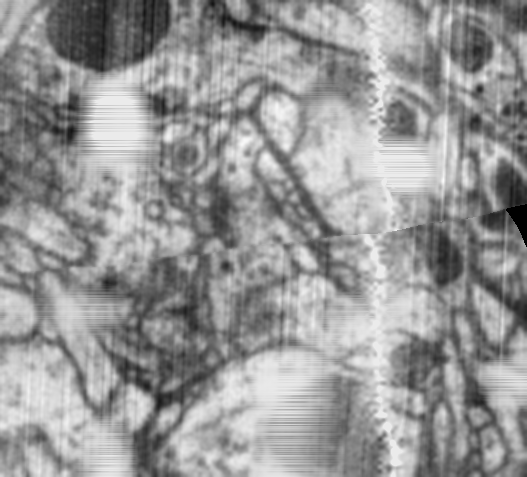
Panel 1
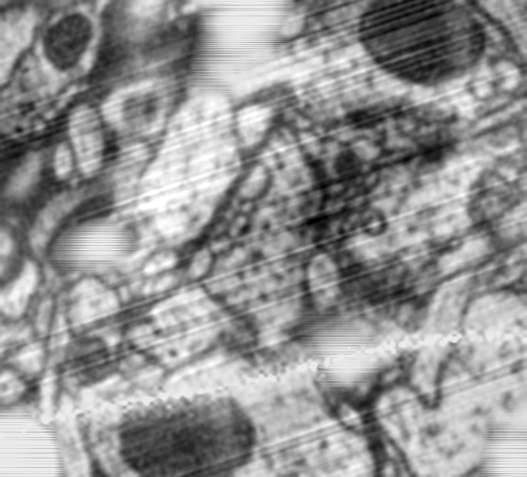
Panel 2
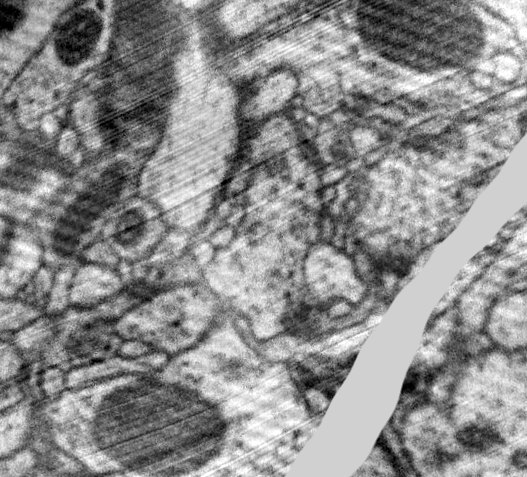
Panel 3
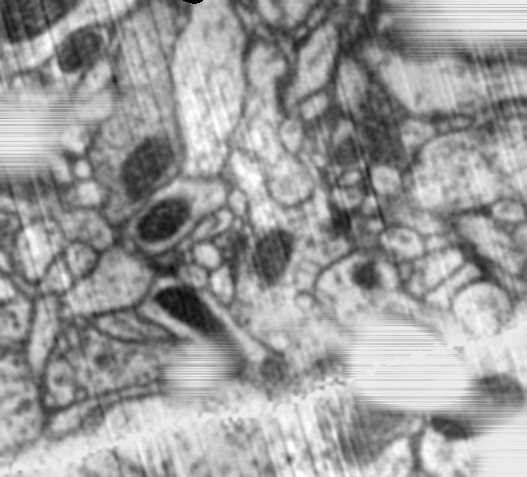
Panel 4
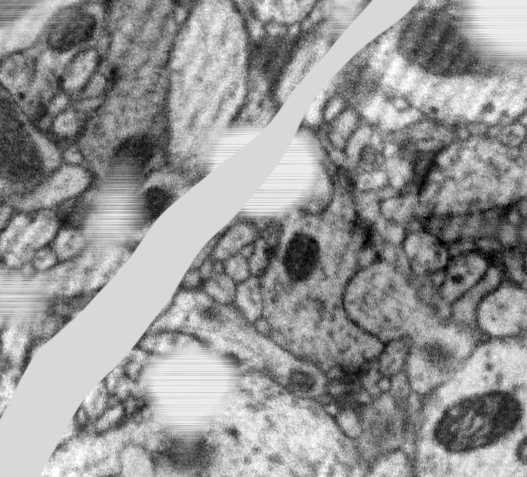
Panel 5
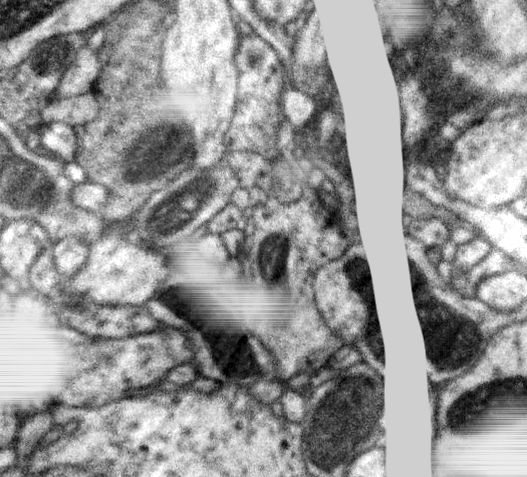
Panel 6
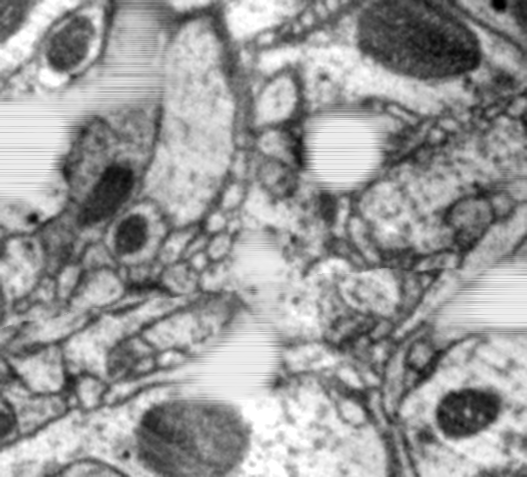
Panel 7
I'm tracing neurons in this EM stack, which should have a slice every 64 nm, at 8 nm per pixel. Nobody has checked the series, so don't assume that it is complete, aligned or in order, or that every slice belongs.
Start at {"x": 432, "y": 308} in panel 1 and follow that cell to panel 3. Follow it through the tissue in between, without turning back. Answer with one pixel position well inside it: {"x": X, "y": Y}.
{"x": 93, "y": 284}

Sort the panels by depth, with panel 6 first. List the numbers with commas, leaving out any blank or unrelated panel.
6, 4, 5, 7, 3, 2, 1

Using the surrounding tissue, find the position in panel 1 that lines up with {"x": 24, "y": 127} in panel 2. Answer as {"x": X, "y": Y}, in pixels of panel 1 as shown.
{"x": 506, "y": 133}

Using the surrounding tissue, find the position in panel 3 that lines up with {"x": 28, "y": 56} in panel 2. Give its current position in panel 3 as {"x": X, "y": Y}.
{"x": 35, "y": 51}

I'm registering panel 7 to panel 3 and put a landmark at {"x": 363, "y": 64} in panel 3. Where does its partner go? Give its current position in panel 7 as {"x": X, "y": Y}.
{"x": 361, "y": 76}

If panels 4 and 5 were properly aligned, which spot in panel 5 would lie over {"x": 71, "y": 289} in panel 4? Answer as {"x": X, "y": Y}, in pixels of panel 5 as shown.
{"x": 58, "y": 267}

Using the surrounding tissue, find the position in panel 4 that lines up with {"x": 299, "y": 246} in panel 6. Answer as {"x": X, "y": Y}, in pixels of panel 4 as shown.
{"x": 304, "y": 247}

